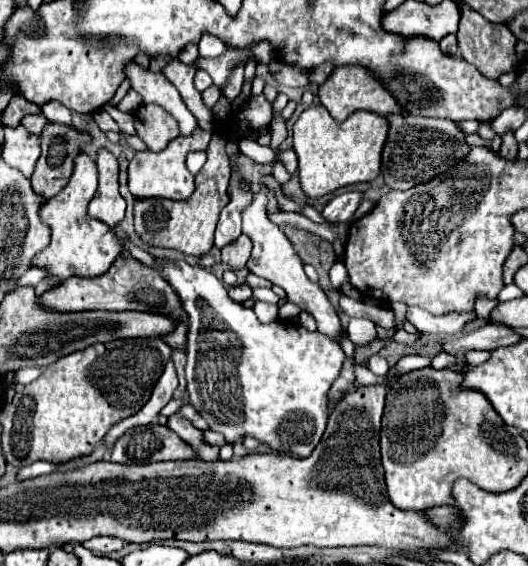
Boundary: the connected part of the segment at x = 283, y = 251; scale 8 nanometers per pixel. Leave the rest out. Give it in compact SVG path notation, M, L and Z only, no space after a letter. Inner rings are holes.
M250 192L252 194L252 202L250 202L250 208L244 208L242 210L242 232L254 242L254 250L252 250L252 256L248 260L248 270L256 276L262 276L266 280L270 280L272 284L280 286L286 290L288 294L288 302L300 306L300 310L308 312L316 324L318 324L318 332L326 334L328 338L340 342L342 340L342 334L346 334L346 330L342 328L340 324L340 318L338 318L338 312L334 310L334 306L330 304L326 292L308 280L308 276L304 274L304 268L302 268L302 262L298 258L298 254L294 252L290 240L284 236L284 232L274 224L270 222L268 218L268 210L266 210L266 204L268 204L268 196L264 192Z

